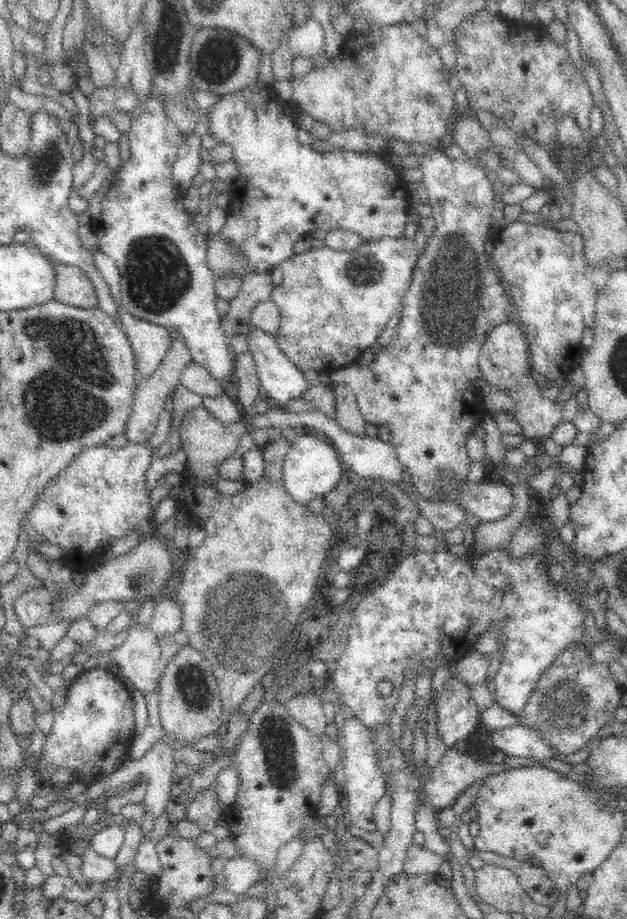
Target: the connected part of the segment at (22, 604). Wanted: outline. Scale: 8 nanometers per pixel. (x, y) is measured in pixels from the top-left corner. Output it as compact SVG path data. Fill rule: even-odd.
M32 589L23 592L13 605L13 610L18 622L26 630L51 621L51 604L51 595L46 589Z

